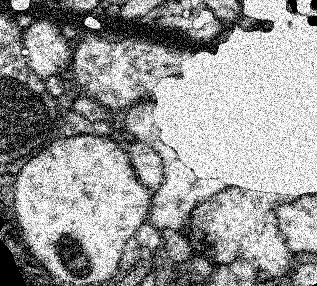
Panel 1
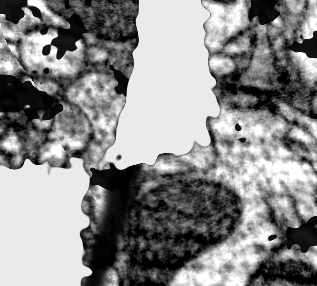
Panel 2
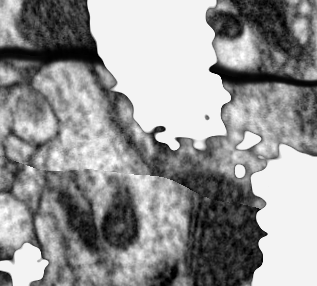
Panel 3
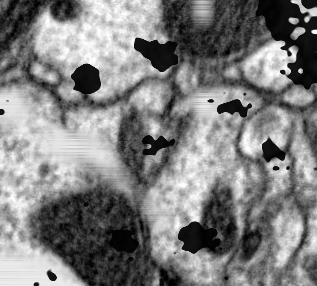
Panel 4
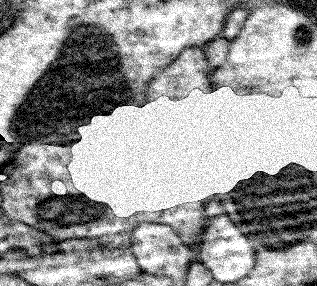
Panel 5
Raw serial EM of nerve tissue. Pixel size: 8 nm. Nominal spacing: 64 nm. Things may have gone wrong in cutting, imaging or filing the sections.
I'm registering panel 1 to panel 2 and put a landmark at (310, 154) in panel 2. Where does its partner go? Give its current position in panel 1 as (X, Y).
(261, 281)

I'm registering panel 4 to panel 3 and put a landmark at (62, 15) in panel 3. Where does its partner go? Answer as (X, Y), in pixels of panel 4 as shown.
(232, 0)

